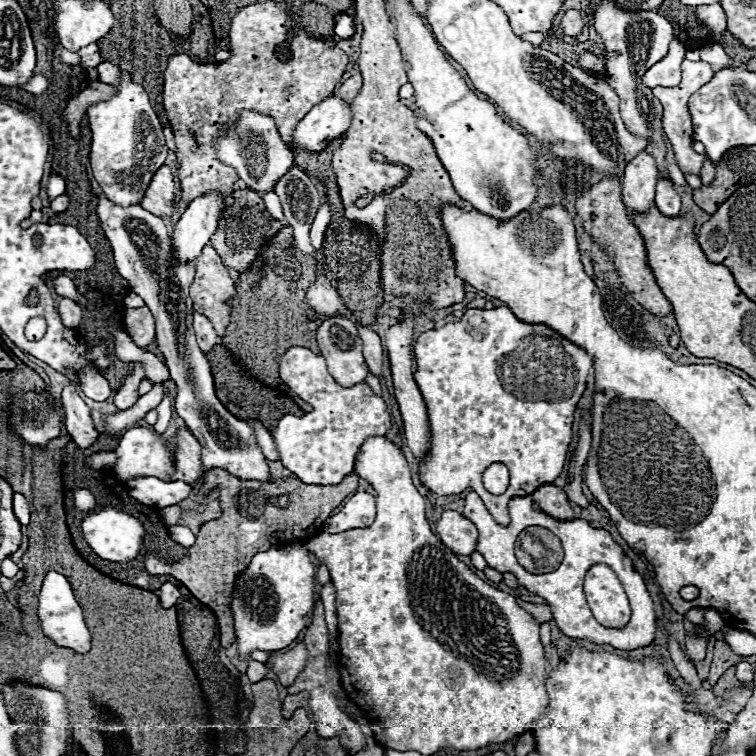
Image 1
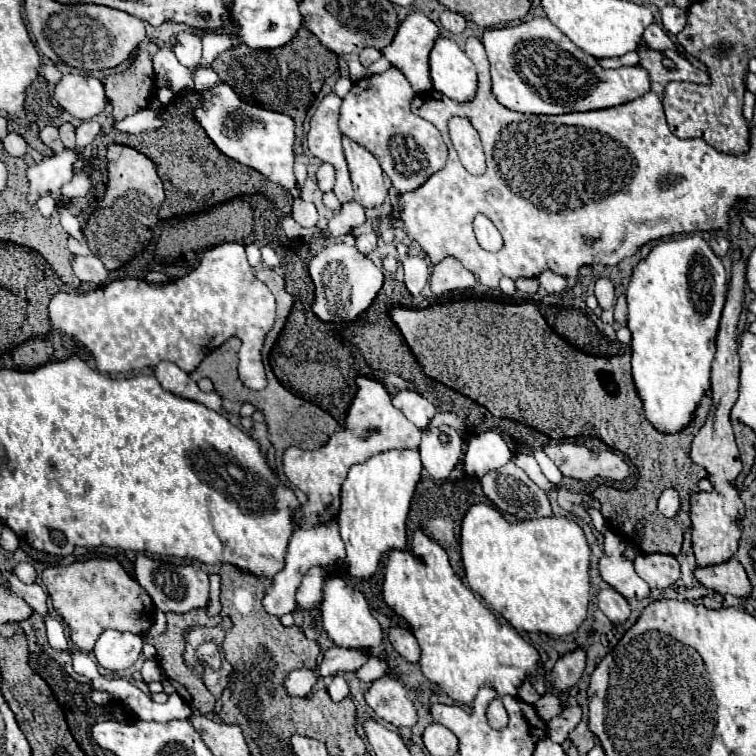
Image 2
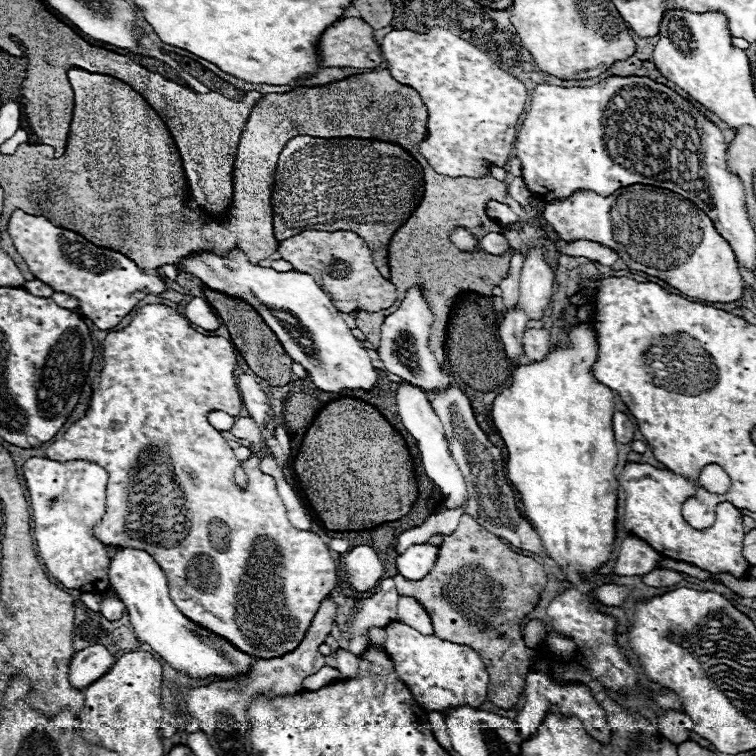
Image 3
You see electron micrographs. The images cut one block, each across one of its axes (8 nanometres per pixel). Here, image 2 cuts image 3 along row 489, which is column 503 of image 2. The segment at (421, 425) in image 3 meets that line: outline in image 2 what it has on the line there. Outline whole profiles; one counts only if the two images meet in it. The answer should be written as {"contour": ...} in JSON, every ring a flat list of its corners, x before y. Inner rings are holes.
{"contour":[[494,430,472,436,472,440,466,446,466,454,464,454,466,474,470,476,474,474,478,478,490,470,502,468,510,460,512,460,512,452,508,444]]}

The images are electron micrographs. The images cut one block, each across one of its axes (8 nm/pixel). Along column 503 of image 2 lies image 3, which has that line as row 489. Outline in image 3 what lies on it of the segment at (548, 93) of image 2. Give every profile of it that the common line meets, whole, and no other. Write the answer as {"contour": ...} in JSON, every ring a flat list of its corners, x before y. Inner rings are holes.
{"contour":[[30,458,24,462,22,474,30,494,38,556,50,576,62,582,64,588,92,594,106,592,110,588,110,556,106,546,92,536,90,528,102,516,108,472,102,466,86,460,70,460,62,464,48,458]]}

